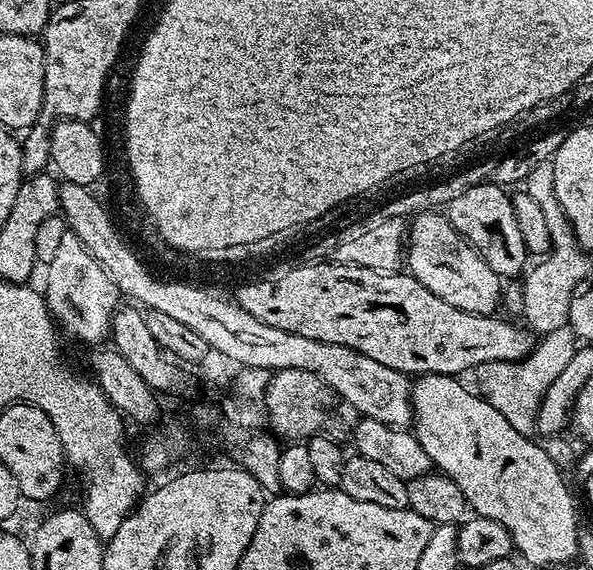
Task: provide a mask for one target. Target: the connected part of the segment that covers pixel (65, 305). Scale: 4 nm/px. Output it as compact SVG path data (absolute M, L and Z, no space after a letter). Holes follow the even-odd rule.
M67 230L60 241L57 253L52 262L45 265L46 311L50 313L55 325L63 333L67 332L74 340L83 340L86 344L97 345L111 335L114 314L120 304L120 293L116 282L108 278L108 274L92 258L92 254L82 245L76 234ZM63 328L63 329L62 329Z

